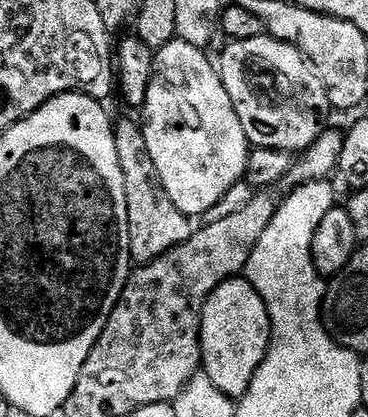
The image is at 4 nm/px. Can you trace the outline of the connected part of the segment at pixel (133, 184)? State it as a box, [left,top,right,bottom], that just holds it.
[114,121,193,266]

